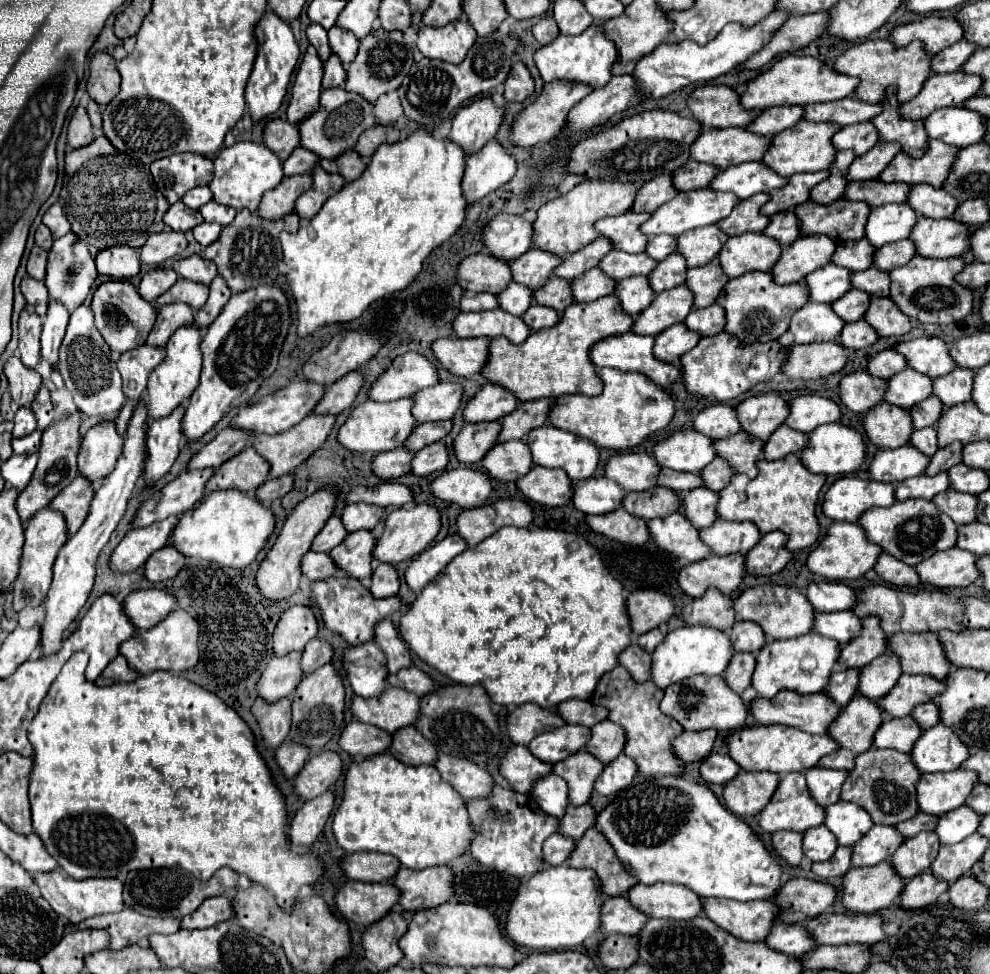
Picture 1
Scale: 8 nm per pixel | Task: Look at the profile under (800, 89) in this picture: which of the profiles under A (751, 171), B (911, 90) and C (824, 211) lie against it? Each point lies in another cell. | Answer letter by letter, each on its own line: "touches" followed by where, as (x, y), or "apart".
A: apart
B: touches (847, 75)
C: apart

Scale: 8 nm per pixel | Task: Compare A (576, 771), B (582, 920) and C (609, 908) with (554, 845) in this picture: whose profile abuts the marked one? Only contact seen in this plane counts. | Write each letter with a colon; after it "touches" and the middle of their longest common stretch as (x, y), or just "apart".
A: apart
B: touches (556, 865)
C: apart

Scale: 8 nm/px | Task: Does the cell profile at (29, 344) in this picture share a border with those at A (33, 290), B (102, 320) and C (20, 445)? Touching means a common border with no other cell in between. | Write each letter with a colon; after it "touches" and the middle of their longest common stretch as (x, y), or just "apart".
A: touches (34, 310)
B: apart
C: apart

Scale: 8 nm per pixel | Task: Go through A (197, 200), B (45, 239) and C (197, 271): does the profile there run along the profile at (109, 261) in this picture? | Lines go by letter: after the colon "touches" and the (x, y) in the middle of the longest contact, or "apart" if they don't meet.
A: apart
B: apart
C: apart

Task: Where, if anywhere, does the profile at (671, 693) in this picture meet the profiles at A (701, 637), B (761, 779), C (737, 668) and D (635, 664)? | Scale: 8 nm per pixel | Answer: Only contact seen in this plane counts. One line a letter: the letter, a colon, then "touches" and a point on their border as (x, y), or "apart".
A: touches (693, 675)
B: apart
C: touches (730, 687)
D: apart

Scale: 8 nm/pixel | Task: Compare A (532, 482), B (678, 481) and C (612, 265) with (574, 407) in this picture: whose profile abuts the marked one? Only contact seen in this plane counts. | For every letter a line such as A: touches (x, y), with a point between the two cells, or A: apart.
A: apart
B: apart
C: apart

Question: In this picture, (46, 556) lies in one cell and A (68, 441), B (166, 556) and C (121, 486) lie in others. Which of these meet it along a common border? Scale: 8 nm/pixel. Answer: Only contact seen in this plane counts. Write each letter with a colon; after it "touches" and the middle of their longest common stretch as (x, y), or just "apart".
A: touches (34, 515)
B: apart
C: touches (52, 568)

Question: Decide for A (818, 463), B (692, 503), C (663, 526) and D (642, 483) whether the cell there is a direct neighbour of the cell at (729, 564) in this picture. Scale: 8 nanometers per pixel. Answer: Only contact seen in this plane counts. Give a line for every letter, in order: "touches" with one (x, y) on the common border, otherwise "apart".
A: apart
B: apart
C: touches (698, 560)
D: apart

